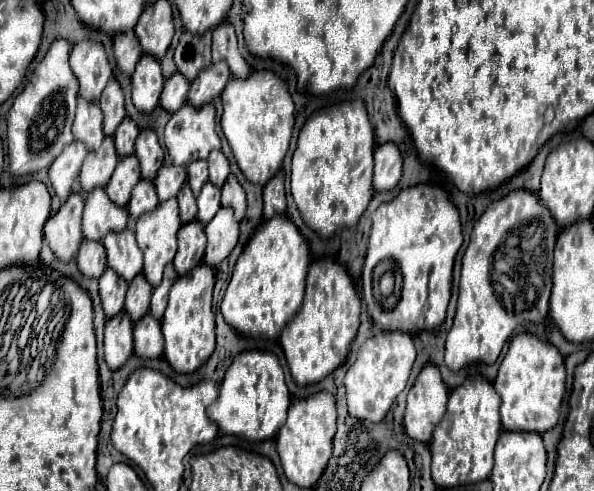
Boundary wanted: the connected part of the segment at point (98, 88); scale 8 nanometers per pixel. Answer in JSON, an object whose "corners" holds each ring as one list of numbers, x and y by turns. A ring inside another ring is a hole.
{"corners":[[81,40,71,50,71,68,79,78,79,96,97,100,113,76,105,48,93,40]]}

